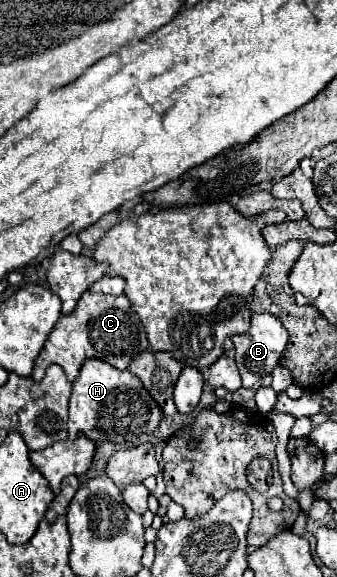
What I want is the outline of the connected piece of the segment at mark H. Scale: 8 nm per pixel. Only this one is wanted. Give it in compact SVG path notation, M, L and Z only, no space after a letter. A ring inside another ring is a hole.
M85 360L79 372L79 378L73 382L71 400L69 400L69 438L75 440L77 432L85 434L89 440L97 442L117 442L123 444L143 432L155 432L163 414L159 412L155 400L139 384L129 370L117 370L115 366L103 360Z

